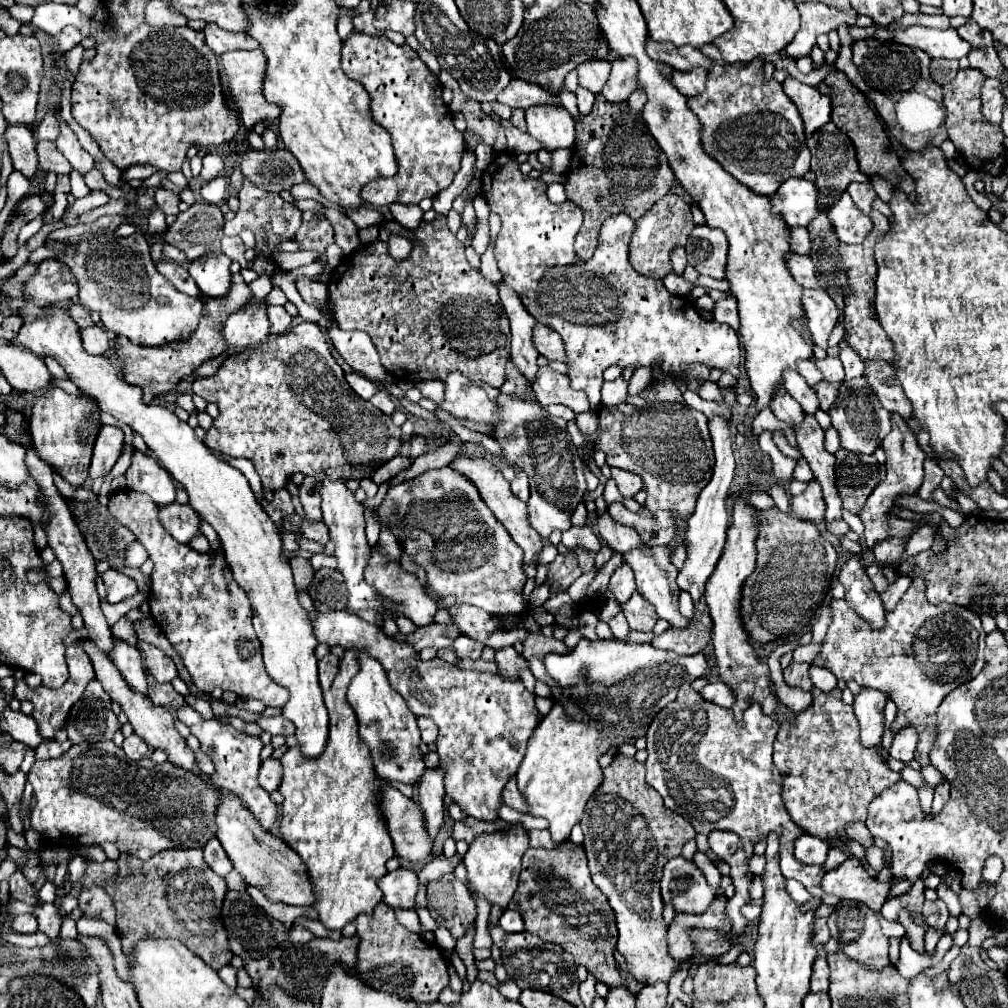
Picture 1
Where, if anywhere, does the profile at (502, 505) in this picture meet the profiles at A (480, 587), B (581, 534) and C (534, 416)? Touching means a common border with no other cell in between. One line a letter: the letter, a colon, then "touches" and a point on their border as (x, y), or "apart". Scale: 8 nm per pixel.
A: touches (490, 510)
B: apart
C: touches (529, 523)

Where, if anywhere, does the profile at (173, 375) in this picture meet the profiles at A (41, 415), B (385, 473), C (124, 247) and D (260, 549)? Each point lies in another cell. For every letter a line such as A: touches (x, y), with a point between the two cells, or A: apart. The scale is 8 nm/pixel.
A: apart
B: apart
C: touches (169, 343)
D: touches (132, 384)

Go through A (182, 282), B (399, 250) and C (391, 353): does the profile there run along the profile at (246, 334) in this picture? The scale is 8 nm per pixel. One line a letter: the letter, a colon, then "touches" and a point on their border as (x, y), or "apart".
A: apart
B: apart
C: apart

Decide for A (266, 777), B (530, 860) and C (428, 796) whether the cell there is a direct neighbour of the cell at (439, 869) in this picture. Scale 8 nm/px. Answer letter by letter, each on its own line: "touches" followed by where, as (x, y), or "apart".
A: apart
B: apart
C: apart

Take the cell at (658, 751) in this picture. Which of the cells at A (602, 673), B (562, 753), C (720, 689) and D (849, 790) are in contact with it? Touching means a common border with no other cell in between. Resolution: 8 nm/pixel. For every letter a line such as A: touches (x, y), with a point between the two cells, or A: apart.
A: touches (665, 707)
B: apart
C: touches (712, 702)
D: touches (781, 783)

